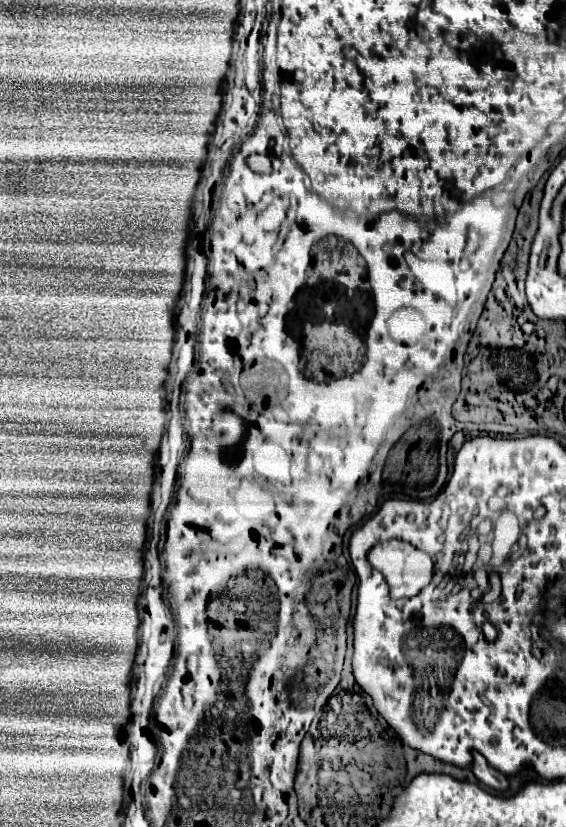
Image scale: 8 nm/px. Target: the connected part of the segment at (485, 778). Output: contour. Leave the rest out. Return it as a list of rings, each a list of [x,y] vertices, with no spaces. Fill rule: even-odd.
[[[474,754],[474,764],[472,764],[472,772],[474,776],[488,788],[496,790],[496,792],[508,792],[510,790],[510,782],[508,776],[504,776],[502,772],[494,770],[492,766],[488,766],[486,758],[480,754]]]

